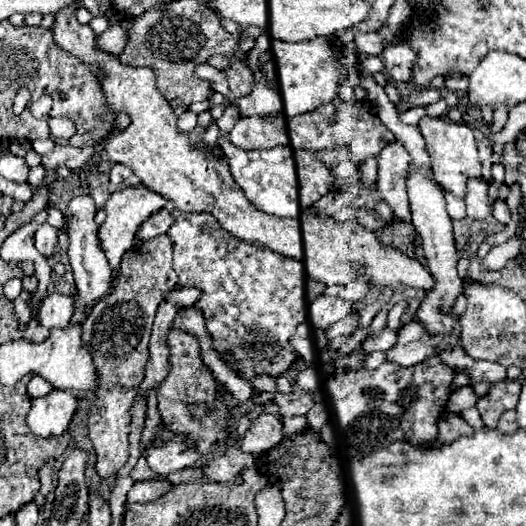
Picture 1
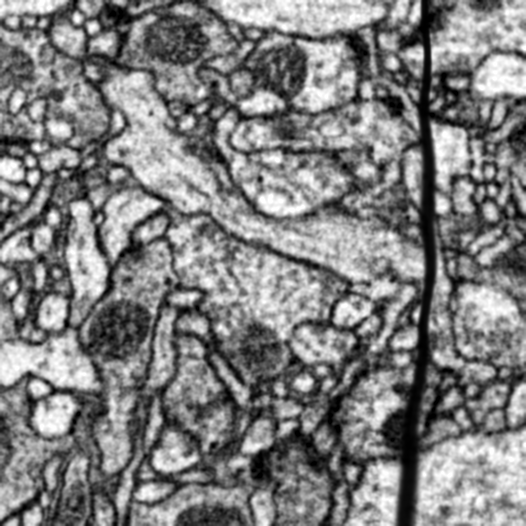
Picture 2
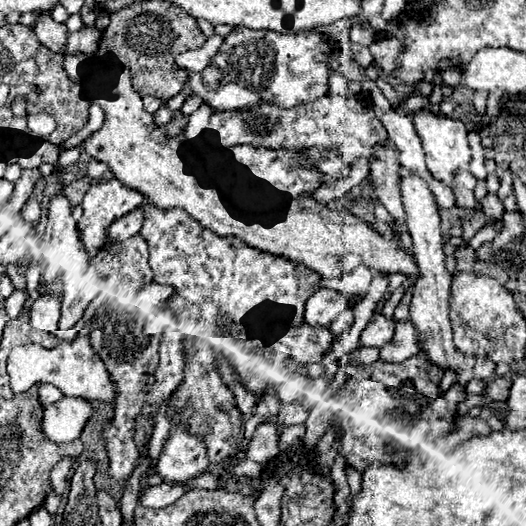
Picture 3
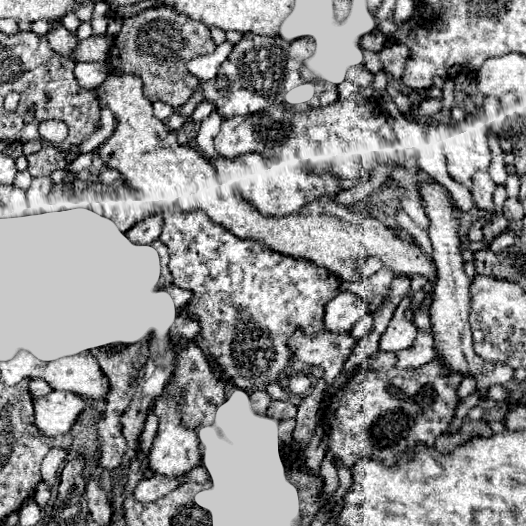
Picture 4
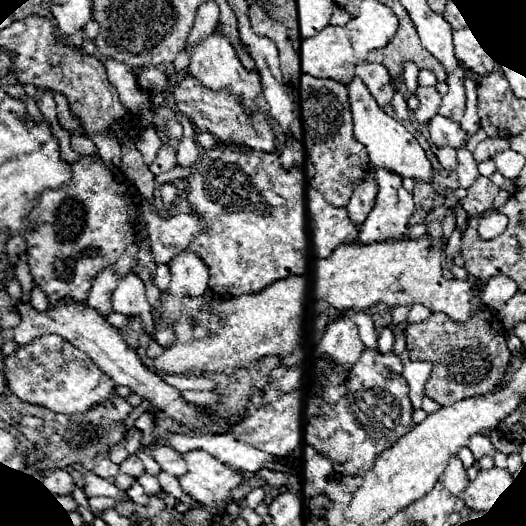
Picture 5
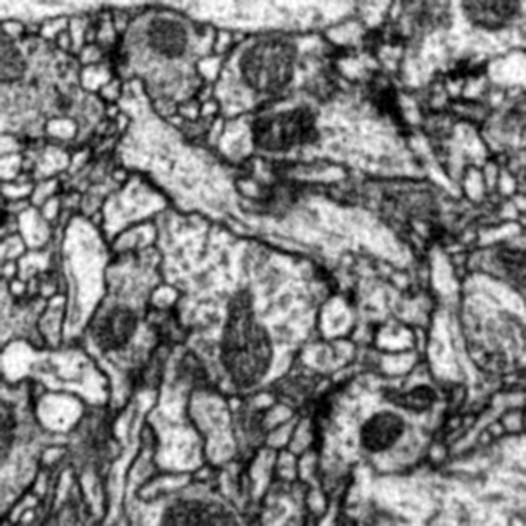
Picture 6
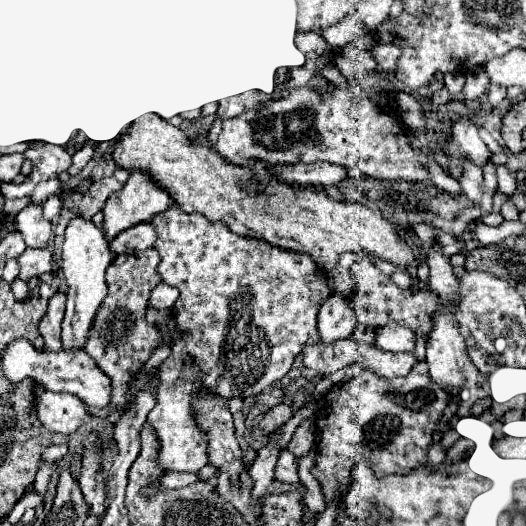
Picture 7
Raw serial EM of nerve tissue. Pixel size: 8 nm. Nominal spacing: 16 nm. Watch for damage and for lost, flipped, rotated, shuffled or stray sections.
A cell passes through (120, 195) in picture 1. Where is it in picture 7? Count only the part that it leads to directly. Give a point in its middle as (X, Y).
(139, 201)

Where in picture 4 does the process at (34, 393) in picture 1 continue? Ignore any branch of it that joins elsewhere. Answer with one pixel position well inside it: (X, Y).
(38, 388)

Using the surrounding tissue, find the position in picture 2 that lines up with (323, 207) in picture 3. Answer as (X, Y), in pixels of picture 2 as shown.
(352, 212)

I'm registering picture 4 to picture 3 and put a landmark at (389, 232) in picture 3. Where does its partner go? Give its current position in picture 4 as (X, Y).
(409, 236)

